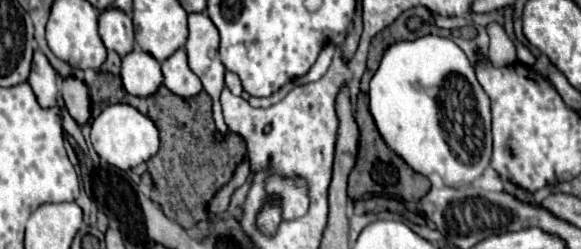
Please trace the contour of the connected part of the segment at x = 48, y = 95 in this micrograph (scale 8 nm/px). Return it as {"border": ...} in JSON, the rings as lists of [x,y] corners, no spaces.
{"border":[[[36,50],[28,84],[32,86],[32,92],[36,94],[36,100],[40,102],[42,108],[56,106],[56,98],[58,98],[58,84],[56,82],[58,82],[56,70],[50,66],[48,58],[40,50]]]}

